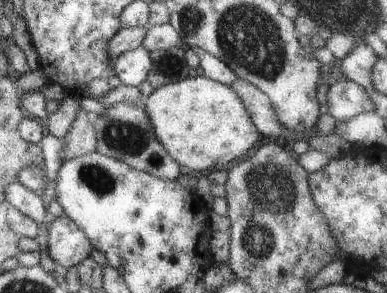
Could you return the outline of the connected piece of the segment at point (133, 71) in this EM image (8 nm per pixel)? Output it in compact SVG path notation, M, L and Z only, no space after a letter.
M139 46L132 51L124 52L112 67L114 74L119 77L121 85L138 87L146 80L151 65L150 53Z

